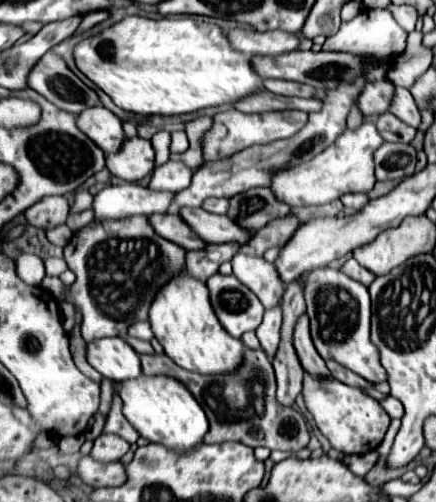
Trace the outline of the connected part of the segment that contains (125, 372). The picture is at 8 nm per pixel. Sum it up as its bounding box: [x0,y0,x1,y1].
[87,337,141,381]

